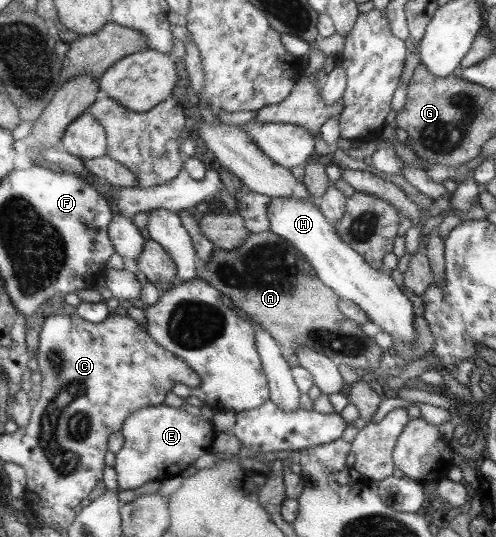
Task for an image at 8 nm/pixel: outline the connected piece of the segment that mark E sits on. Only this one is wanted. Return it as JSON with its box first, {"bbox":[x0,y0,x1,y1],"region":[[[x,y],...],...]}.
{"bbox":[114,403,215,490],"region":[[[165,403],[143,407],[131,414],[121,431],[125,444],[115,457],[114,469],[120,490],[137,489],[147,481],[162,481],[181,475],[183,469],[192,466],[203,453],[209,454],[215,435],[211,421],[199,421],[199,418],[189,414],[183,407],[169,407]]]}

